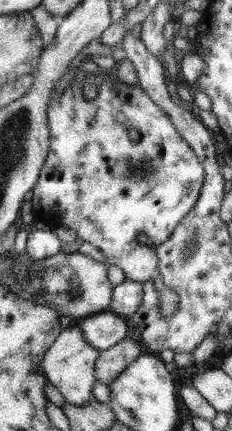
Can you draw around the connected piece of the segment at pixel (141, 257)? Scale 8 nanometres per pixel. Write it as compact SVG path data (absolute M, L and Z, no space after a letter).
M80 69L80 71L74 74L72 81L70 81L64 92L60 96L51 96L50 101L48 101L48 109L46 109L46 112L48 112L48 128L50 130L50 149L39 181L33 189L34 197L31 202L34 209L34 217L35 220L50 224L52 227L68 227L74 230L77 236L80 236L86 242L90 242L96 248L99 248L109 265L115 264L118 268L121 268L127 280L142 284L151 281L156 285L158 282L163 282L158 269L158 255L156 255L156 250L160 244L164 244L170 236L173 236L176 226L180 225L180 222L182 222L196 205L205 182L205 171L200 163L200 159L196 157L192 148L190 148L178 130L176 130L172 120L170 120L170 116L158 104L152 102L152 99L146 94L146 91L142 90L136 84L128 84L120 81L116 75L106 74L104 75L104 79L98 83L96 96L86 98L84 93L82 93L82 86L84 86L84 80L88 76L94 76L94 74Z

